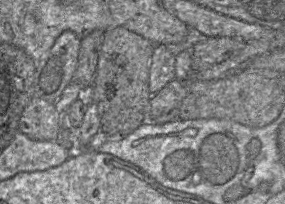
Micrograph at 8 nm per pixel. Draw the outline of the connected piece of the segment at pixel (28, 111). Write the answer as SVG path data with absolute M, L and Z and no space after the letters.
M33 97L22 113L18 130L33 140L58 141L60 123L54 103Z

